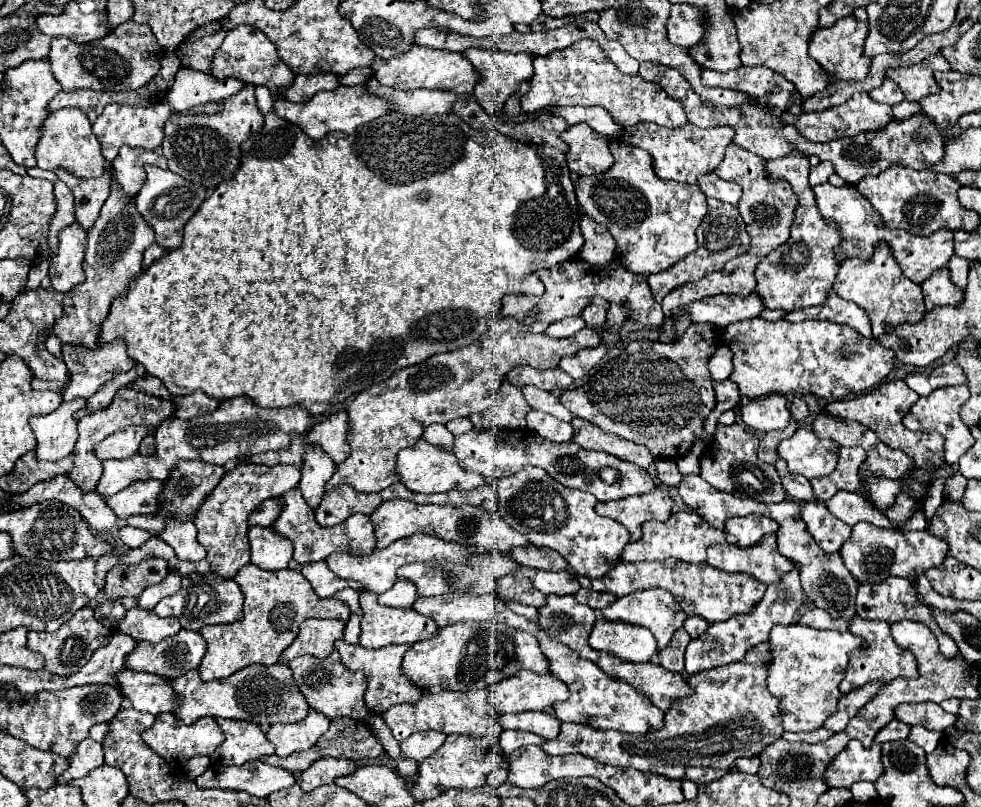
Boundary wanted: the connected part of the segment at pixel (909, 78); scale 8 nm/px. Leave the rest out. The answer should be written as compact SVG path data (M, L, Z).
M938 54L908 68L890 68L886 76L898 84L906 100L922 100L940 90L940 86L934 80L934 70L948 70L948 68L950 68L948 60L942 54Z

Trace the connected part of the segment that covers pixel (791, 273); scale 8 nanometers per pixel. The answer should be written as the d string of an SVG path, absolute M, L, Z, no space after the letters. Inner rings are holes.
M788 154L778 160L768 160L766 170L772 176L784 178L790 182L792 190L798 194L798 210L792 224L792 236L788 242L778 246L772 254L768 254L756 266L756 290L754 294L760 296L764 308L768 310L802 310L808 306L820 306L824 302L828 288L838 274L838 264L834 256L834 248L840 244L840 232L830 222L824 222L816 210L816 198L812 186L808 186L808 158L802 154Z

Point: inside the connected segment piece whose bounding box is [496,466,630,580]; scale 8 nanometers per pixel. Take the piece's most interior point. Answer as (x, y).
(550, 515)

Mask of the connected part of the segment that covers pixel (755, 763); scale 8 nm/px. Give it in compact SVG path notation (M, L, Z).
M740 758L740 760L736 760L736 768L742 772L748 772L748 774L756 774L760 768L760 760L758 758Z

